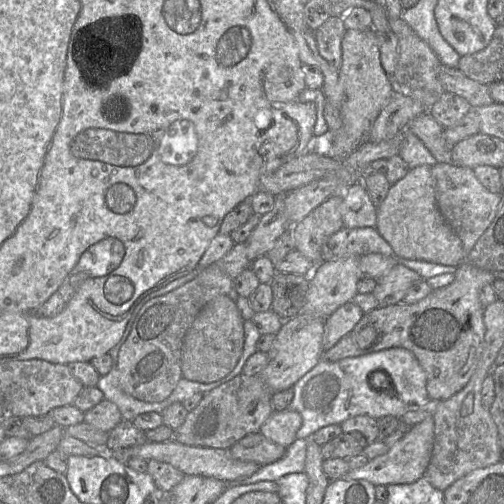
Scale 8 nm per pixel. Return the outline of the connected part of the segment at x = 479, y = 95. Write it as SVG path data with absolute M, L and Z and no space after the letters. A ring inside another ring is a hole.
M441 63L438 79L445 91L463 97L472 107L487 106L494 103L488 84L467 77L457 67L451 68Z

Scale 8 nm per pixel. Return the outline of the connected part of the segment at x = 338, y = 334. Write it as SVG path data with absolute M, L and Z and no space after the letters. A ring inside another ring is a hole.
M353 301L339 307L325 319L323 352L332 348L342 337L349 334L364 315Z

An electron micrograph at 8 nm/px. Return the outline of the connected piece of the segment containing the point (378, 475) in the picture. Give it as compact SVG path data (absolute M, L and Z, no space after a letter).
M426 418L421 423L411 426L404 436L391 449L363 467L350 470L342 480L367 480L374 486L390 484L410 484L422 478L428 468L434 446L434 418Z

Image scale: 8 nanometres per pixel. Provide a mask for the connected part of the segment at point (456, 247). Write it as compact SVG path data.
M422 165L411 168L405 177L391 185L386 198L377 207L376 229L398 259L458 267L465 261L463 245L438 209L431 167Z

